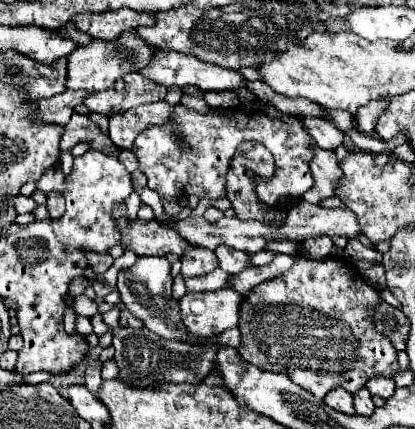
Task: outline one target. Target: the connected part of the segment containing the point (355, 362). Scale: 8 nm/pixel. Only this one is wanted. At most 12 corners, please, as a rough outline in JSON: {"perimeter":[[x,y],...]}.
{"perimeter":[[306,260],[240,306],[240,356],[318,400],[398,372],[378,290]]}

